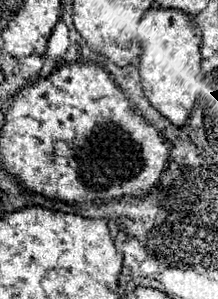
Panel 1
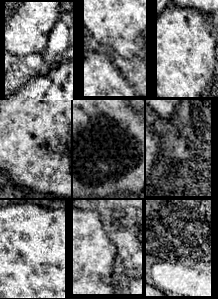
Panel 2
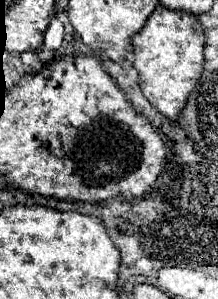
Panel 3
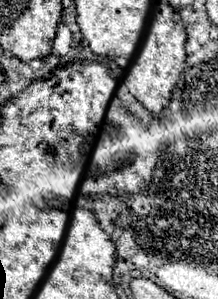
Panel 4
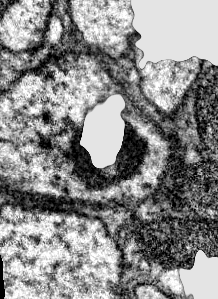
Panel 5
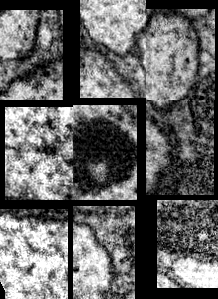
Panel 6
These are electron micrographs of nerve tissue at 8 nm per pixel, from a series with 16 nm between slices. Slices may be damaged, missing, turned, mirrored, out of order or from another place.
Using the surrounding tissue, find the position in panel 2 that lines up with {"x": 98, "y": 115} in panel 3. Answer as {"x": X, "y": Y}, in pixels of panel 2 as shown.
{"x": 97, "y": 113}

